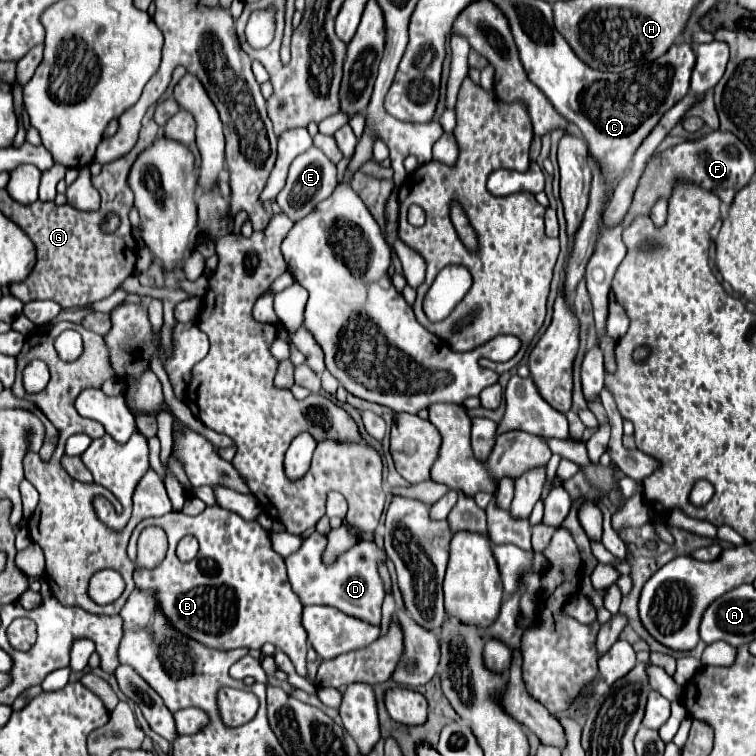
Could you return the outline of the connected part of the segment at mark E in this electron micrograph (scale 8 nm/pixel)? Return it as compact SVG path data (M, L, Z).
M311 147L309 151L301 153L293 159L293 163L289 167L289 173L287 173L285 187L279 191L275 201L291 221L299 221L305 215L309 215L319 201L327 199L335 191L337 185L339 185L339 181L337 181L335 165L331 161L327 161L327 157L323 157L323 153L319 153L319 149Z

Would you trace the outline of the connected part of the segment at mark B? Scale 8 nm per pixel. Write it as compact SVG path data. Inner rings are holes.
M207 507L203 513L195 517L177 513L177 511L171 511L163 517L149 517L149 519L143 519L133 529L133 535L129 541L131 561L137 559L135 555L137 537L149 525L157 525L167 533L167 539L169 539L167 557L155 569L135 569L133 579L137 587L157 591L157 601L163 613L181 633L187 633L187 637L195 637L195 641L207 647L213 647L213 649L237 649L237 647L261 649L265 643L273 643L277 649L281 649L291 659L297 673L307 679L307 659L305 659L307 657L307 645L305 645L307 631L301 625L303 605L287 581L283 557L271 549L269 533L263 533L257 521L245 521L237 513L231 513L219 507ZM185 535L193 535L199 541L199 553L189 563L181 563L175 555L175 543L179 543L179 539L183 539Z

